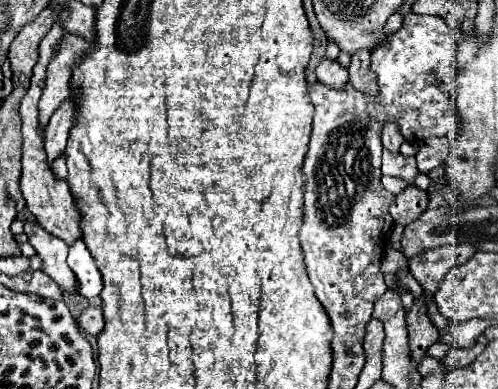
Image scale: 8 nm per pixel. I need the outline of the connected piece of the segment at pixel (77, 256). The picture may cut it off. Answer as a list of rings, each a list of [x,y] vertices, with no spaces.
[[[78,239],[74,245],[70,245],[70,253],[68,253],[68,267],[72,269],[74,277],[76,277],[76,293],[82,295],[84,299],[92,299],[98,297],[102,291],[102,277],[100,271],[94,263],[94,259],[90,257],[86,245],[82,239]]]

